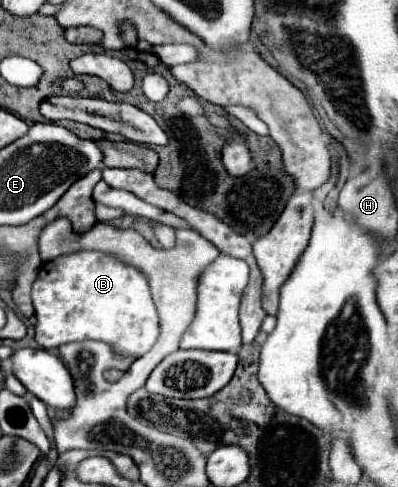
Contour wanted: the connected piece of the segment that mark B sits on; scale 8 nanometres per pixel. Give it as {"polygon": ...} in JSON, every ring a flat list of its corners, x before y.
{"polygon":[[78,251,44,263,32,285,32,303,34,303,34,315,38,319,36,343,42,349,56,349,58,345,70,341,96,339,110,345,112,351,120,357,138,359,154,345,160,331,158,315,154,311,154,303,148,293,146,277,138,269,118,263,116,259,96,251]]}

